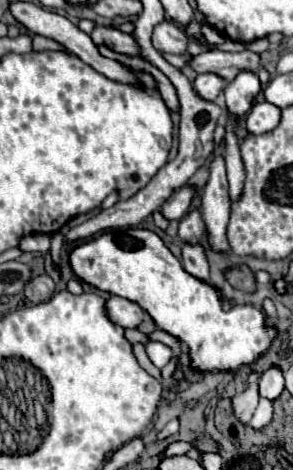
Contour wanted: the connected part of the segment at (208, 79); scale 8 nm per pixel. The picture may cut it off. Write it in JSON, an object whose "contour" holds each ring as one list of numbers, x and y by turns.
{"contour":[[199,73,193,85,195,85,195,91,203,99,215,101,221,95,221,91,223,91,225,81,223,81,223,77,215,77,215,73]]}

